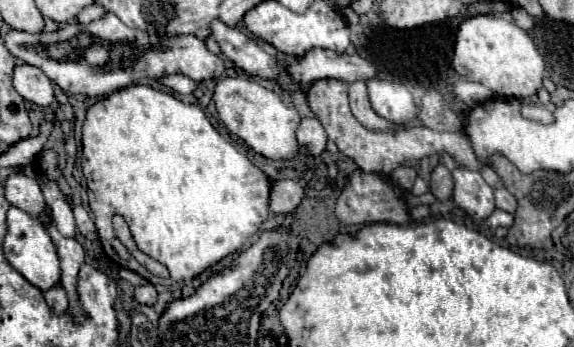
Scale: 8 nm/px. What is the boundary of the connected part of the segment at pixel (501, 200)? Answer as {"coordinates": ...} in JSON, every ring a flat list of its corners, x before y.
{"coordinates":[[497,187,497,189,495,189,495,203,497,203,499,209,509,211,509,213,515,213,515,209,517,209,517,199,515,199,515,195,513,195,511,191,507,191,505,187]]}

